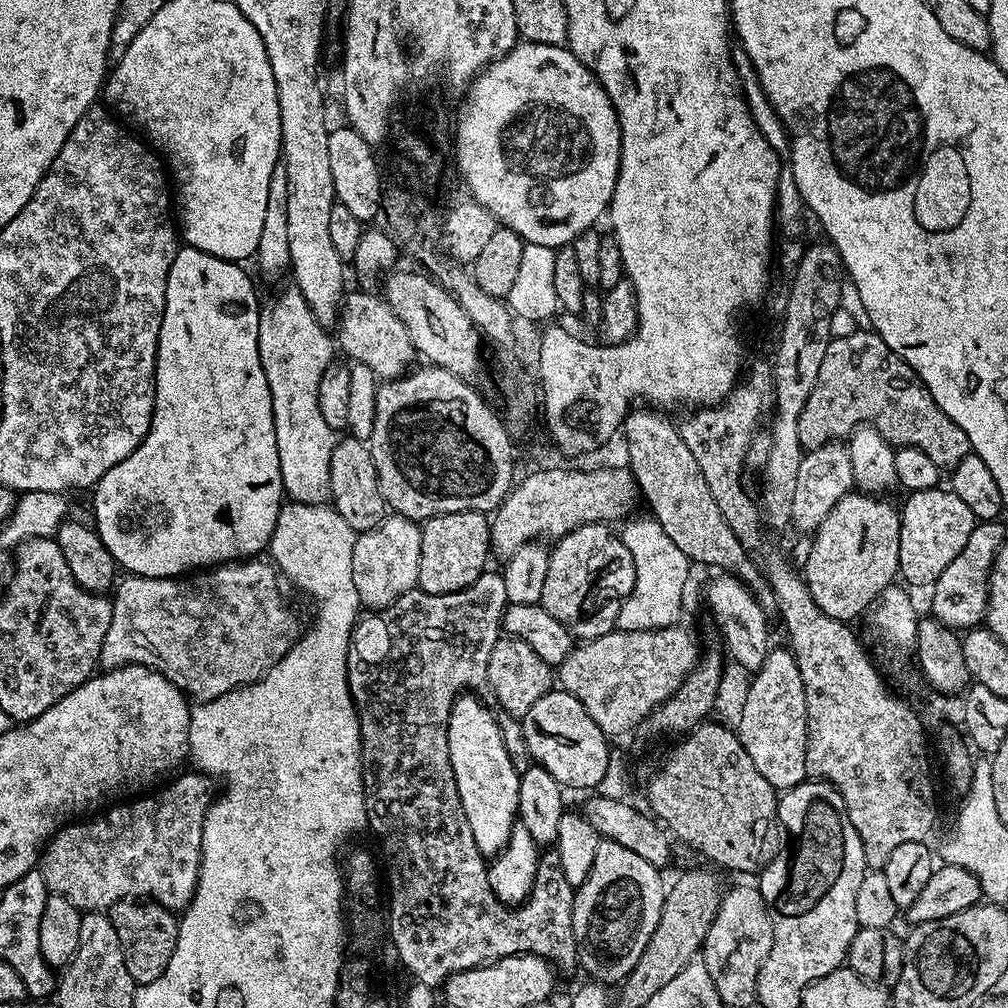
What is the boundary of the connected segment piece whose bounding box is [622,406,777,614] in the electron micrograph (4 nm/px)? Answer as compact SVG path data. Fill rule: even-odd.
M636 406L624 417L622 425L624 444L628 447L626 467L636 480L643 503L648 503L652 511L649 512L651 519L666 530L674 546L686 554L689 562L696 565L705 560L720 568L716 570L736 576L752 591L764 612L775 613L776 599L770 582L766 582L742 542L738 542L722 510L718 510L718 502L714 502L714 494L710 494L710 486L706 486L706 478L702 478L702 470L698 470L698 461L690 454L686 442L682 442L679 427L664 416L667 415L663 411Z

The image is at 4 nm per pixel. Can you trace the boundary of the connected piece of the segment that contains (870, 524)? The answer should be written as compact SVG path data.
M859 490L847 492L826 514L826 522L818 526L811 537L810 558L802 565L802 575L810 590L810 598L818 602L818 610L822 614L830 614L830 618L838 618L852 622L855 616L860 616L875 605L877 598L885 588L893 587L900 567L898 566L898 538L900 537L900 514L897 505L892 505L888 498L869 494Z

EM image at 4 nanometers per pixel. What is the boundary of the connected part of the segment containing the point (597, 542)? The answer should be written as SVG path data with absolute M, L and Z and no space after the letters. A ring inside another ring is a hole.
M583 524L570 534L559 537L555 541L556 549L551 549L546 570L546 582L542 585L542 598L539 604L546 614L558 618L562 626L572 631L577 641L593 640L616 628L618 610L622 610L622 602L632 593L634 586L634 558L630 550L619 538L619 535L607 524Z

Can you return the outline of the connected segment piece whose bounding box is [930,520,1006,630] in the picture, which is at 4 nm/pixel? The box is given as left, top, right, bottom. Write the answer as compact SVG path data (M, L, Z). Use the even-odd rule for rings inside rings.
M985 520L977 523L974 534L970 534L966 546L954 557L954 562L942 570L942 578L932 585L931 619L942 622L953 630L975 628L983 621L988 609L988 579L994 558L1006 538L1003 523L1000 520Z

